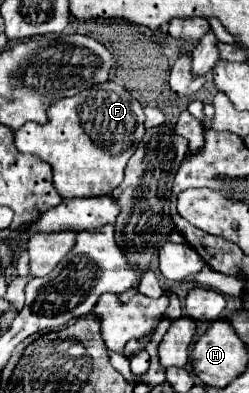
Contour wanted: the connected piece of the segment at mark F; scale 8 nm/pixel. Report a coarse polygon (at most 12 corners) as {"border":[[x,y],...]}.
{"border":[[110,80],[50,104],[16,148],[64,200],[112,192],[144,136]]}

